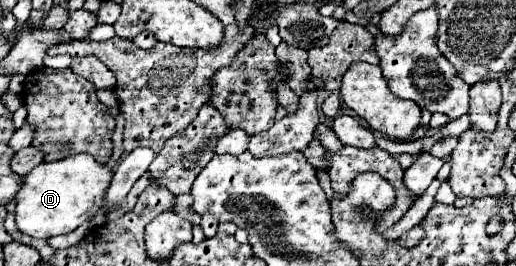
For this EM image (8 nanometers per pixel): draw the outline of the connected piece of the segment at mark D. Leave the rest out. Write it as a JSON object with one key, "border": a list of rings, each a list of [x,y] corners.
{"border":[[[78,153],[64,157],[60,161],[50,161],[50,163],[40,163],[36,169],[32,169],[26,175],[26,181],[22,189],[16,195],[16,225],[24,235],[30,237],[40,237],[40,239],[50,239],[54,235],[66,235],[74,231],[78,225],[84,221],[90,221],[96,211],[102,207],[102,199],[112,183],[112,169],[108,169],[104,163],[98,163],[92,155],[88,153]]]}

